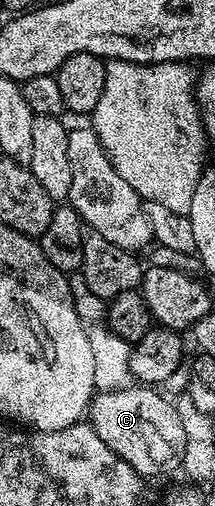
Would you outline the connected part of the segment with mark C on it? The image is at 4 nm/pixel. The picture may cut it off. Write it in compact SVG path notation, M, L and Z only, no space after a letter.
M133 383L124 389L98 392L87 410L88 424L93 426L99 439L146 479L172 469L180 470L183 446L187 443L183 436L183 419L179 419L176 404L162 393L156 388Z

